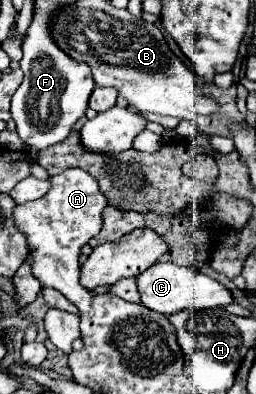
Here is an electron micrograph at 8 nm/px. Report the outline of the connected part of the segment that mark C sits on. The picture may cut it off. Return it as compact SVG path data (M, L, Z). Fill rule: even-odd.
M173 262L167 264L153 264L147 268L143 274L137 276L137 290L141 296L141 304L153 312L171 316L175 312L193 308L193 310L207 310L207 308L217 308L233 302L231 292L221 286L217 280L201 274L195 268L187 266L177 266Z

